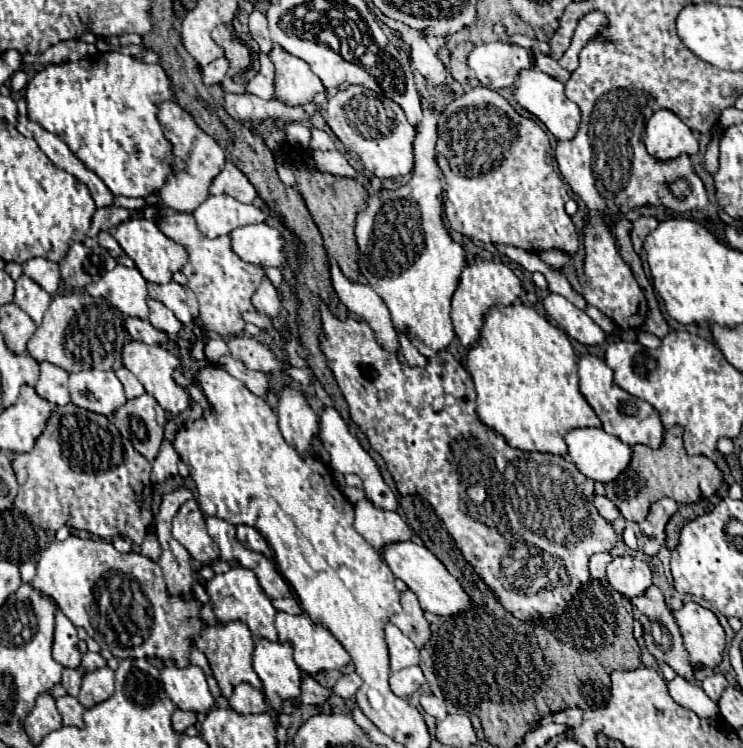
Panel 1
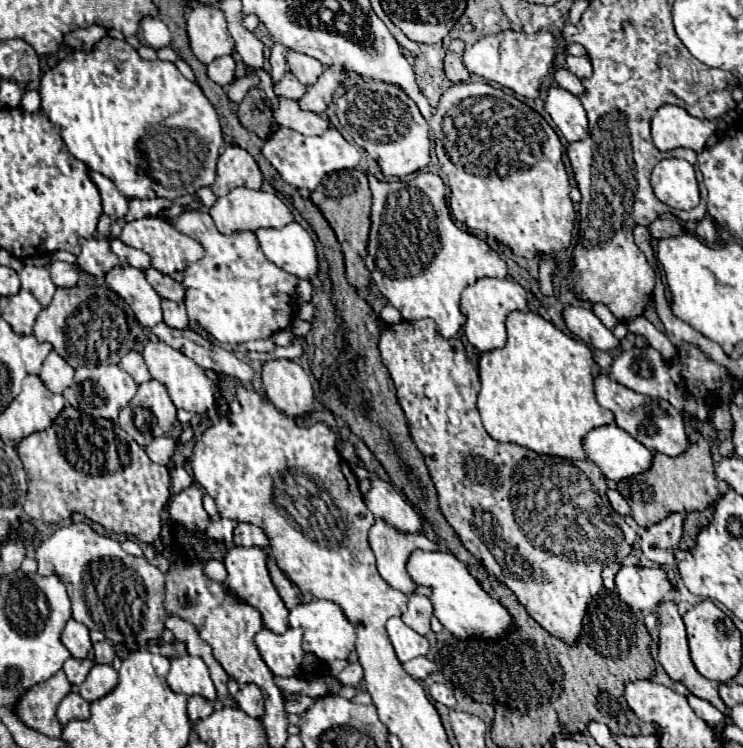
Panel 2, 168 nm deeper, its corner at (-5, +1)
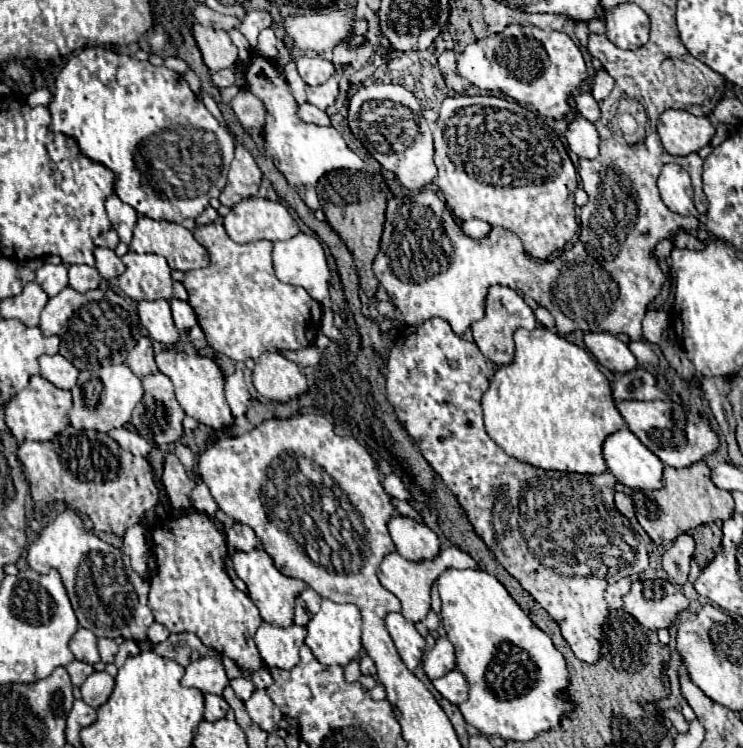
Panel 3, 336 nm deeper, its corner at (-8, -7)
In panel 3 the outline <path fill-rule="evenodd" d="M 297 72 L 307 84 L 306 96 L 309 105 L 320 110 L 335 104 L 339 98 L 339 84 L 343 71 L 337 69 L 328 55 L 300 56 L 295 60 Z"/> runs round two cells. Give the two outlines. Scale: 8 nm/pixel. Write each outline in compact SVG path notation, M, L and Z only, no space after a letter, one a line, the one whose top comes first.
M305 53L295 62L297 72L307 86L325 85L337 69L328 55L307 55Z
M336 69L333 77L321 86L307 86L306 96L309 105L314 105L320 110L325 111L326 108L335 104L337 98L339 98L339 84L343 77L343 71Z

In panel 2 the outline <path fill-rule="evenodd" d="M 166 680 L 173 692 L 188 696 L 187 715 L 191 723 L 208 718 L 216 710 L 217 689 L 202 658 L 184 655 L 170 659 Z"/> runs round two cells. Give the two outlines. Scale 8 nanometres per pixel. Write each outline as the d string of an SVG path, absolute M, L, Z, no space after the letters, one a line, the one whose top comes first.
M184 655L170 659L170 670L166 676L171 690L184 696L202 696L205 700L219 702L209 668L198 656Z
M202 696L188 697L187 715L191 723L198 722L202 718L208 718L216 710L217 703L205 700Z

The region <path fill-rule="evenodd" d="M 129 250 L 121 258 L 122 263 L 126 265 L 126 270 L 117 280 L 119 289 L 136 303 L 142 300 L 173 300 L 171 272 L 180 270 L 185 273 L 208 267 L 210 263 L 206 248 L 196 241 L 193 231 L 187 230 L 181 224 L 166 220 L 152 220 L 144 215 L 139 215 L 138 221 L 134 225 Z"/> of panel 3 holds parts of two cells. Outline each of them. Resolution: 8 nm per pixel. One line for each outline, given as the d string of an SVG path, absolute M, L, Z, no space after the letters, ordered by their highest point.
M139 215L138 221L134 225L129 250L138 254L152 253L164 256L171 270L180 270L184 273L208 267L210 263L206 248L196 241L193 231L187 230L181 224L166 220L152 220L144 215Z
M129 251L121 260L126 270L117 279L119 289L131 301L173 300L173 270L164 256Z

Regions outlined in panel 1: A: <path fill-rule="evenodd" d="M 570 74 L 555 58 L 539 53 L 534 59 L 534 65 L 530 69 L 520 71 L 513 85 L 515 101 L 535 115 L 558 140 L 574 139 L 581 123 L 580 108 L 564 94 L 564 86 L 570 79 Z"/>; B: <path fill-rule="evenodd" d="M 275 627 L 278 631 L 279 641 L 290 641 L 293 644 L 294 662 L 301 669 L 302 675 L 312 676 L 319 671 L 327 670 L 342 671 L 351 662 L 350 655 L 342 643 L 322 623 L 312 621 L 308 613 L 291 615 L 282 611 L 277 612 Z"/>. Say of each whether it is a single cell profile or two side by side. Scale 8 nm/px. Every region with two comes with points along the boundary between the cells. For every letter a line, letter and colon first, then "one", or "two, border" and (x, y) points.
A: two, border (534, 65), (549, 74), (564, 83)
B: one

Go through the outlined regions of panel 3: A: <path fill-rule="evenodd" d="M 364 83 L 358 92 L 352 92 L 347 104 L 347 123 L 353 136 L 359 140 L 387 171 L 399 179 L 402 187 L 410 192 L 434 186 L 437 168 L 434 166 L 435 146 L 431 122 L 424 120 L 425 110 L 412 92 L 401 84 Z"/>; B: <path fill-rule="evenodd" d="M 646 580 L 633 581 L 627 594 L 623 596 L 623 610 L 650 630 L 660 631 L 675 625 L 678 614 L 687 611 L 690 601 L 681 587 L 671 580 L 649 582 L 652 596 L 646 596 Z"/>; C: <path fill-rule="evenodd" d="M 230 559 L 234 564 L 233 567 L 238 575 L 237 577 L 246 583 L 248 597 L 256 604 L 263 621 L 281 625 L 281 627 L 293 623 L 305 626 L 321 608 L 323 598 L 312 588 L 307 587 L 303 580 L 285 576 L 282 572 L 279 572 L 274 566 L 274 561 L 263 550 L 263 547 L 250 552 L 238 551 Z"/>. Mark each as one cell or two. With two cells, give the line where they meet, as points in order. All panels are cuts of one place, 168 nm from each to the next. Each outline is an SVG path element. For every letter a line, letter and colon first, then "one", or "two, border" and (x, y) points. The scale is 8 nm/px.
A: one
B: one
C: two, border (306, 586), (294, 601), (293, 622)

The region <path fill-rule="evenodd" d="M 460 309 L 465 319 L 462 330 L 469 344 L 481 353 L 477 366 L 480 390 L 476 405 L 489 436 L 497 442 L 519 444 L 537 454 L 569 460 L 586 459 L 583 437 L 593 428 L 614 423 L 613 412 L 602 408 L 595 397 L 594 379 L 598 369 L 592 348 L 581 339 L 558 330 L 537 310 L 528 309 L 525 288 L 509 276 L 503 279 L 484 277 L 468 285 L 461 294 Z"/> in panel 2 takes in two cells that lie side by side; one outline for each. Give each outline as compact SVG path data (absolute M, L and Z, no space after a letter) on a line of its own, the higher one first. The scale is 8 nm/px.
M484 277L468 285L461 294L460 309L464 315L462 330L467 336L469 344L477 348L479 353L495 350L505 346L506 325L505 321L510 312L528 309L528 297L525 288L515 282L513 278Z
M518 310L510 312L505 321L507 340L503 348L488 350L480 355L478 358L478 375L480 379L480 390L477 395L477 409L479 411L480 419L483 423L485 430L491 438L497 440L497 442L514 443L523 446L523 448L529 448L537 454L546 454L549 456L557 456L569 460L584 460L586 459L585 451L583 451L582 440L585 435L599 426L605 426L614 423L613 412L602 408L597 403L594 391L594 379L597 375L598 369L596 362L593 360L592 348L585 345L581 339L576 337L567 336L561 330L553 325L550 321L546 320L537 310Z

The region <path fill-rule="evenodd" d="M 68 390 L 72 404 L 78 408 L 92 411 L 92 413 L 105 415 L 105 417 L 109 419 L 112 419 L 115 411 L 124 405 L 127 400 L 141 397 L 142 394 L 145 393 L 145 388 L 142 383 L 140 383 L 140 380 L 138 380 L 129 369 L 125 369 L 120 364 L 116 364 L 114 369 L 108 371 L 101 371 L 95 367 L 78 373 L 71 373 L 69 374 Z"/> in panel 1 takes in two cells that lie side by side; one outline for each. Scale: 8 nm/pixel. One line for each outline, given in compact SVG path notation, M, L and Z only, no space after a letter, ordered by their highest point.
M116 364L114 367L116 376L120 379L122 386L124 386L127 400L133 400L135 397L141 397L145 393L140 380L136 378L129 369L125 369L122 365Z
M95 367L71 373L68 390L72 404L109 419L127 401L124 386L114 369L101 371Z

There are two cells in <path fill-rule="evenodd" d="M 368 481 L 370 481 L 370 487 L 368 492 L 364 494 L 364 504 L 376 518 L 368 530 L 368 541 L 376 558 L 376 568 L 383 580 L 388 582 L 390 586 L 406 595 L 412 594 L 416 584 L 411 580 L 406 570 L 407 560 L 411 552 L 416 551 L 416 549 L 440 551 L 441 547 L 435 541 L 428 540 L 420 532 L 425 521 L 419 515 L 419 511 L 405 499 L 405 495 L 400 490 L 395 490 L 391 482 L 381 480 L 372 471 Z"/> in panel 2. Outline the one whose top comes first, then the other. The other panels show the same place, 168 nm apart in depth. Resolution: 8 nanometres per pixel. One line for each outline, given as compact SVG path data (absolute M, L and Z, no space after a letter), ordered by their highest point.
M371 471L369 478L370 487L364 494L364 504L374 517L381 518L394 528L402 529L403 532L417 533L425 524L419 511L405 499L400 490L395 490L391 482L381 480L375 472Z
M377 518L368 530L368 541L373 555L375 555L376 558L376 568L383 580L406 595L414 593L416 588L415 582L411 580L406 570L407 560L411 552L416 551L416 549L421 549L423 551L441 550L438 543L428 540L421 532L403 532L402 529L394 528L394 525L387 524L387 522L381 520L381 518Z

